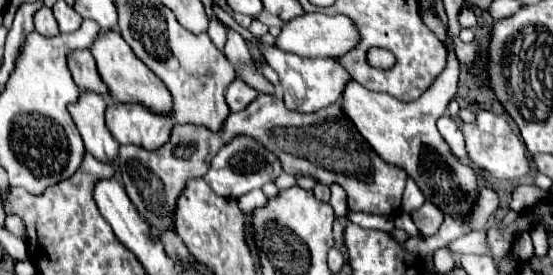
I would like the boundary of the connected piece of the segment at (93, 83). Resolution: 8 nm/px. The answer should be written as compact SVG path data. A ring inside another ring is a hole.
M89 49L69 53L69 69L71 69L73 81L77 83L77 87L81 91L93 91L93 93L99 93L101 97L107 97L109 89L101 81L99 73L97 73L95 59L93 59Z

